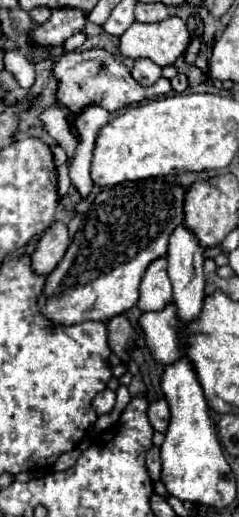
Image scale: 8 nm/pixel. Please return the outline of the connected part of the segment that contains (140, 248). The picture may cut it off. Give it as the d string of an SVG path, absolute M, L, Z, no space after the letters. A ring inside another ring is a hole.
M162 178L102 188L102 192L94 198L90 212L84 216L78 234L70 242L70 248L64 254L62 262L48 276L46 288L38 300L42 314L56 324L70 326L86 320L108 322L112 316L128 312L136 304L140 278L144 276L148 264L168 254L168 238L174 228L184 222L184 192L188 192L186 186Z

